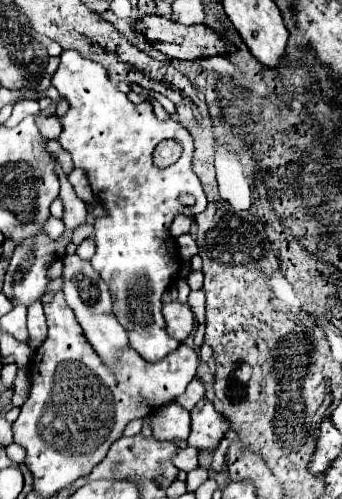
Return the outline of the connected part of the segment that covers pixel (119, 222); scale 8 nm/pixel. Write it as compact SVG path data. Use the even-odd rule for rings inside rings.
M63 51L61 53L61 63L51 79L55 89L61 93L61 97L69 103L69 109L61 121L61 135L57 137L59 145L71 155L73 165L83 167L87 173L87 179L91 181L91 189L95 197L101 197L99 201L105 207L105 215L97 217L95 221L95 231L93 237L97 241L97 253L91 259L91 265L99 271L101 279L109 283L109 293L113 295L113 311L123 329L129 335L129 345L145 359L145 361L159 361L173 349L177 349L179 341L167 335L165 331L165 321L161 315L161 297L165 289L171 285L173 277L179 275L181 269L181 255L177 251L175 239L169 233L169 225L175 219L175 215L184 213L194 217L207 207L207 197L201 189L201 183L197 175L191 169L191 157L193 157L193 139L189 131L173 121L159 121L153 113L153 105L149 101L133 105L125 93L121 93L107 77L105 69L89 59L83 59L77 51ZM173 139L183 147L183 153L179 161L171 167L159 169L153 163L153 151L155 147L165 141ZM181 193L191 193L195 195L194 206L183 207L179 203Z

